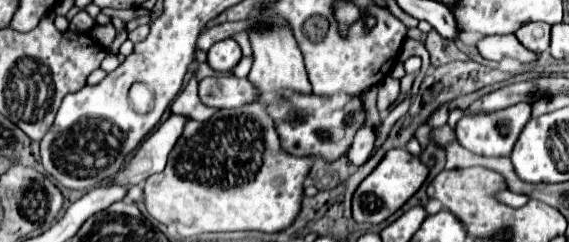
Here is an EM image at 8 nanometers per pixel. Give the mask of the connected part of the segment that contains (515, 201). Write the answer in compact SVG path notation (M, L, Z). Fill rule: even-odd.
M508 191L508 193L500 195L500 201L506 203L506 205L510 205L510 207L522 207L528 201L528 195L520 195L520 193Z

